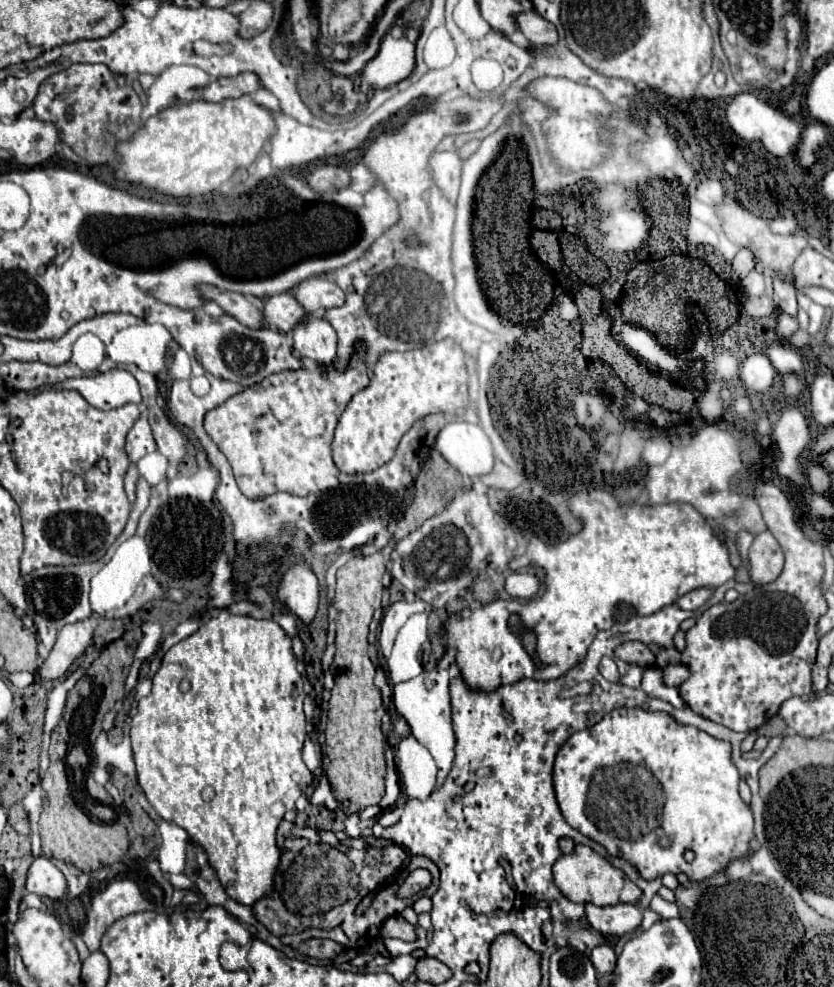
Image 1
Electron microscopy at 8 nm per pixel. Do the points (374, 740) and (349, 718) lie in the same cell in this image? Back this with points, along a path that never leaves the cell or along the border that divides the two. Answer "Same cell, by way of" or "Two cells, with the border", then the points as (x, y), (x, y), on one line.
Same cell, by way of (362, 730)

